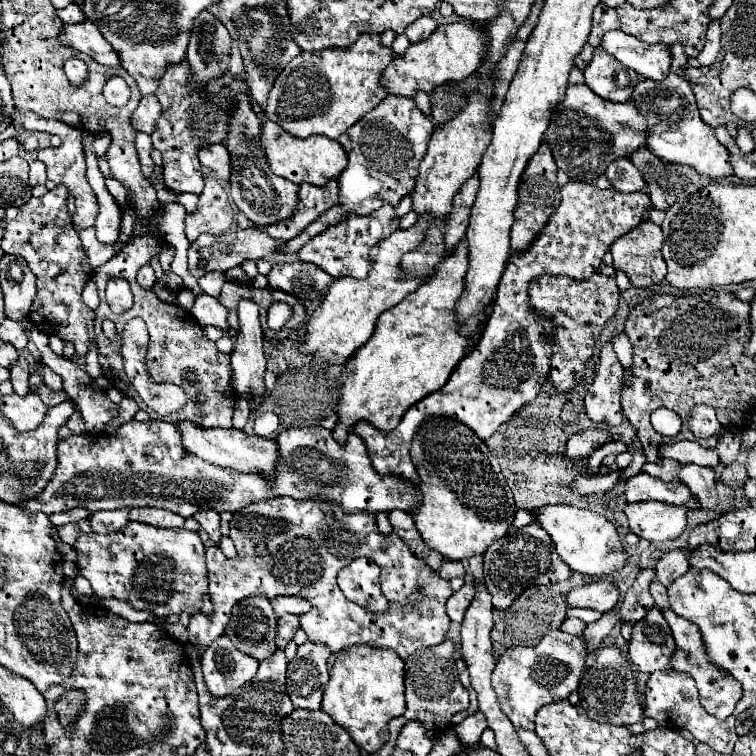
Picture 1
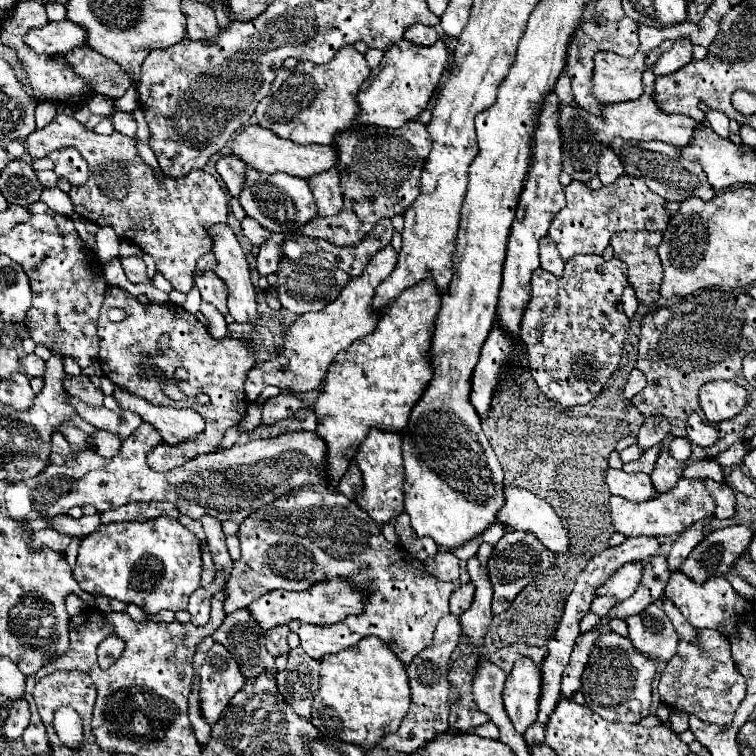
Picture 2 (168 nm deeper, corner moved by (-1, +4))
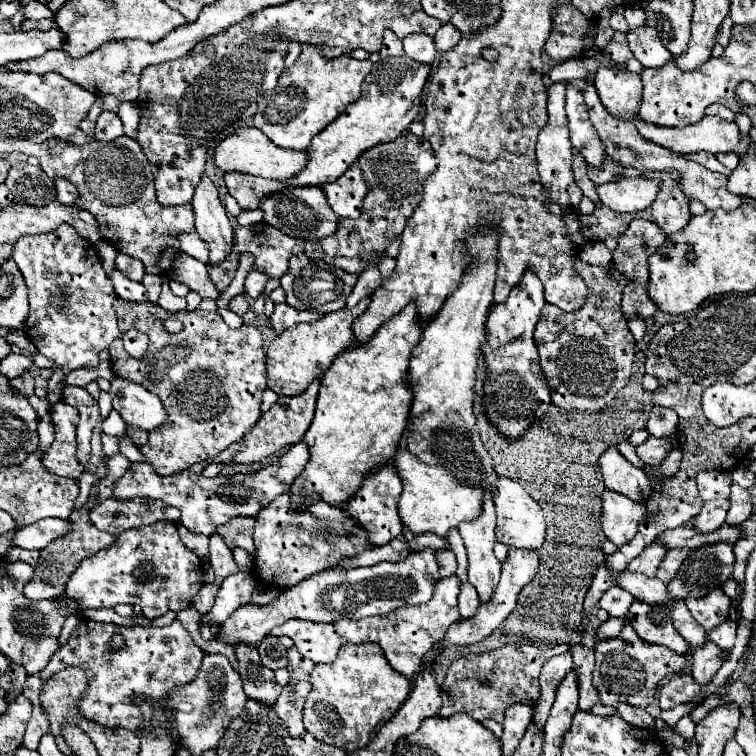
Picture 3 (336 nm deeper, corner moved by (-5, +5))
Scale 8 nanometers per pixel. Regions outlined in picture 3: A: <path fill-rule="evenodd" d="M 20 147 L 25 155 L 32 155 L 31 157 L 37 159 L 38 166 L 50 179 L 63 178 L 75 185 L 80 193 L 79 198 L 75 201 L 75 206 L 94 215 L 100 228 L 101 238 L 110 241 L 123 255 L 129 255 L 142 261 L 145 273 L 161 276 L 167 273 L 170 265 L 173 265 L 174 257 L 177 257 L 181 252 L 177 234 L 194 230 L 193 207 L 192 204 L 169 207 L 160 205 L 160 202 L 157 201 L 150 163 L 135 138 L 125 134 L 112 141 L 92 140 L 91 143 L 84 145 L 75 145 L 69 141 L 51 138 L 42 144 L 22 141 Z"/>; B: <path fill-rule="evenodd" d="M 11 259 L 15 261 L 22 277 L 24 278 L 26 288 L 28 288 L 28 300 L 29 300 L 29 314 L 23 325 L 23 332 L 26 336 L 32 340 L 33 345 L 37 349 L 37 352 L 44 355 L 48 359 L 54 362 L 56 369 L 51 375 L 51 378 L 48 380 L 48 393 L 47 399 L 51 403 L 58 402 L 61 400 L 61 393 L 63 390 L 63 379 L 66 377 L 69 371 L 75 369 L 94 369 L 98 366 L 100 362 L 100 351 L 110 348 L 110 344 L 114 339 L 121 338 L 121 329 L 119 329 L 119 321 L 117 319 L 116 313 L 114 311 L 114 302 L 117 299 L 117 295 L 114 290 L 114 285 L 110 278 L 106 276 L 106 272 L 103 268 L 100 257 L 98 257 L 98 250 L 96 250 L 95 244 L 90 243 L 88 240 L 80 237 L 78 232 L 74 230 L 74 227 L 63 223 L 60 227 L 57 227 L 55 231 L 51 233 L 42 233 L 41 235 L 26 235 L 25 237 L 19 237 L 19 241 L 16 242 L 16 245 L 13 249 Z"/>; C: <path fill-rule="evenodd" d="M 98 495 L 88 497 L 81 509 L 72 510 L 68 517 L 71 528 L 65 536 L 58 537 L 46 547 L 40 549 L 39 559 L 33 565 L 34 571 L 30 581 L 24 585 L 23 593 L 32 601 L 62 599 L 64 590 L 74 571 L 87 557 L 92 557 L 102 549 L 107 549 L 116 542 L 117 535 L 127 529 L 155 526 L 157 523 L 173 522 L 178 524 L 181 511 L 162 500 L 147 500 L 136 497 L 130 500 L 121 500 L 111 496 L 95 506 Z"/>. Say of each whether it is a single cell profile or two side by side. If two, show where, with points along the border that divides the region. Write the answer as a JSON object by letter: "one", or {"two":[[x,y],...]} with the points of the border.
{"A":"one","B":"one","C":{"two":[[95,506],[88,513],[90,523],[95,528],[110,532],[116,536]]}}

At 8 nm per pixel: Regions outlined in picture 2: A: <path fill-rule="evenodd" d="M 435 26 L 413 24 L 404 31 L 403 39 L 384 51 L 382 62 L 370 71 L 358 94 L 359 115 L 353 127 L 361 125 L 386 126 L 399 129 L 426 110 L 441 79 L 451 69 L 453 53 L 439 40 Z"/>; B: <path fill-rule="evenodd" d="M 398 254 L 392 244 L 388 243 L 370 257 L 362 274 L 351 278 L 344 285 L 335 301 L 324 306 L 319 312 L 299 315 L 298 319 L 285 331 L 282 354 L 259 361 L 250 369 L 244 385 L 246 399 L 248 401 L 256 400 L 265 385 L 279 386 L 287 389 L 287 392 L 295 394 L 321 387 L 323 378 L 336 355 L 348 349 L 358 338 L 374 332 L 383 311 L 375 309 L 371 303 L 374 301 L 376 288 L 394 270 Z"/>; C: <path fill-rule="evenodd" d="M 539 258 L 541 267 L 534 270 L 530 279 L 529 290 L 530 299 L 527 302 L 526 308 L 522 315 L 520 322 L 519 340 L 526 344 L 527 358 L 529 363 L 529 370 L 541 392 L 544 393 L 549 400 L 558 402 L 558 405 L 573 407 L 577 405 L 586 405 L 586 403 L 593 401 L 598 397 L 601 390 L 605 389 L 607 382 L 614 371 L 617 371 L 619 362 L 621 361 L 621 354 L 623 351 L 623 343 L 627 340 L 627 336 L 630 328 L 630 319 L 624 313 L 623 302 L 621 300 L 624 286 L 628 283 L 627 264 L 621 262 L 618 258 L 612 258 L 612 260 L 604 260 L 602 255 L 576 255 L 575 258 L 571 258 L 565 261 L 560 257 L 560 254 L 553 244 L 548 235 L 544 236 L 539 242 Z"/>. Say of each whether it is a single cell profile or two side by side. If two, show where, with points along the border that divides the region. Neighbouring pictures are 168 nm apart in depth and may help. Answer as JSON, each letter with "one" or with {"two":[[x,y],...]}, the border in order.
{"A":{"two":[[403,39],[422,45],[432,44],[438,39]]},"B":"one","C":{"two":[[565,261],[563,272],[558,276],[540,267]]}}

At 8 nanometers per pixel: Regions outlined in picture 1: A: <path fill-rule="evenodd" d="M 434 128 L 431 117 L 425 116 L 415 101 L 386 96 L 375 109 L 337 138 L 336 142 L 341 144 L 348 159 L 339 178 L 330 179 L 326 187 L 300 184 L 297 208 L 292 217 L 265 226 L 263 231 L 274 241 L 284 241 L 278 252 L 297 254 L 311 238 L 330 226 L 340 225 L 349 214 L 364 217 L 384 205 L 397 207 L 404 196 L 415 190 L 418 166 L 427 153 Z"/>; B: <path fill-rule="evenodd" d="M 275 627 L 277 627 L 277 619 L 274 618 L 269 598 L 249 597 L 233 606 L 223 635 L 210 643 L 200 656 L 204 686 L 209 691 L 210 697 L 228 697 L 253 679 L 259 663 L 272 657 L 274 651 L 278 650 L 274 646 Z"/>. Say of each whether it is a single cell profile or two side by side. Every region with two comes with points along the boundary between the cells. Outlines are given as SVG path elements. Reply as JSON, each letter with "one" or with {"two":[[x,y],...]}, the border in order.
{"A":{"two":[[338,179],[337,202],[297,235],[284,242]]},"B":{"two":[[223,635],[225,634],[235,647],[259,662]]}}

